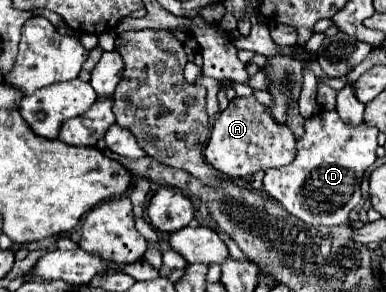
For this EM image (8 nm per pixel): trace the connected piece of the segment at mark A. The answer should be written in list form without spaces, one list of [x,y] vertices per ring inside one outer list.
[[[254,95],[234,97],[226,111],[218,115],[212,125],[210,141],[206,145],[206,161],[228,177],[246,177],[268,167],[288,165],[296,155],[296,137],[292,129],[278,123],[264,103],[258,103]]]

